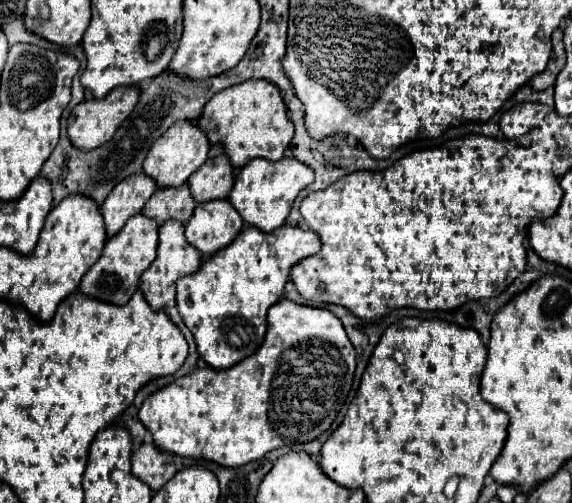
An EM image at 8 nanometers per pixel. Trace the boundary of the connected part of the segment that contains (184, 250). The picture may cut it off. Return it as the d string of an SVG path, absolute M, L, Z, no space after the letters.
M164 223L160 227L160 243L158 243L158 255L156 259L150 263L148 271L144 271L142 279L140 279L140 289L148 301L148 305L158 311L164 309L168 303L174 301L176 297L176 281L184 275L196 273L196 269L200 269L200 261L202 255L200 251L196 251L194 247L190 247L190 243L184 239L184 223Z

